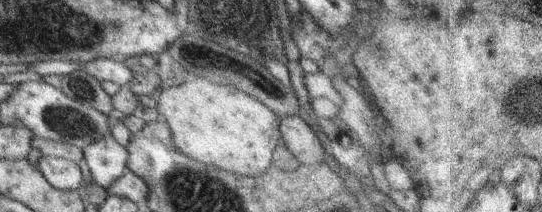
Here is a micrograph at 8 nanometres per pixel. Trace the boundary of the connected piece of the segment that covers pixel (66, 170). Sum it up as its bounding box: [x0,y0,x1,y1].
[37,156,83,191]

